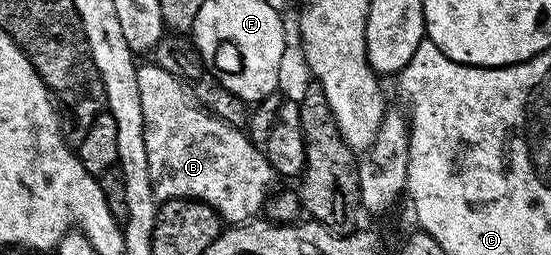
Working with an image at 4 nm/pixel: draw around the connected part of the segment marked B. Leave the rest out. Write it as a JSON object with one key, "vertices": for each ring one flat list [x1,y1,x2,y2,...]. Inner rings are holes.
{"vertices":[[154,64,142,65,137,74,140,103,143,106,147,164,154,196,159,200,191,198,194,202,205,202,229,224,248,222,258,217,274,189,275,171,264,153,249,141,246,131,229,125,206,110,197,102,194,91,178,75,163,71]]}

